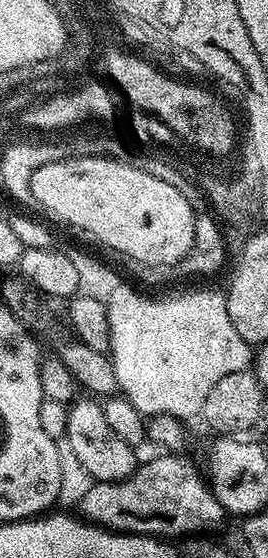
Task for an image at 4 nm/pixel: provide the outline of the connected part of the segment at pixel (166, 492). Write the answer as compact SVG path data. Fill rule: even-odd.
M159 455L152 461L138 466L133 475L120 481L97 481L92 483L85 497L77 504L84 521L98 525L100 529L110 529L113 533L139 533L142 537L160 539L187 539L192 535L207 535L225 520L221 503L212 495L204 474L183 455Z

